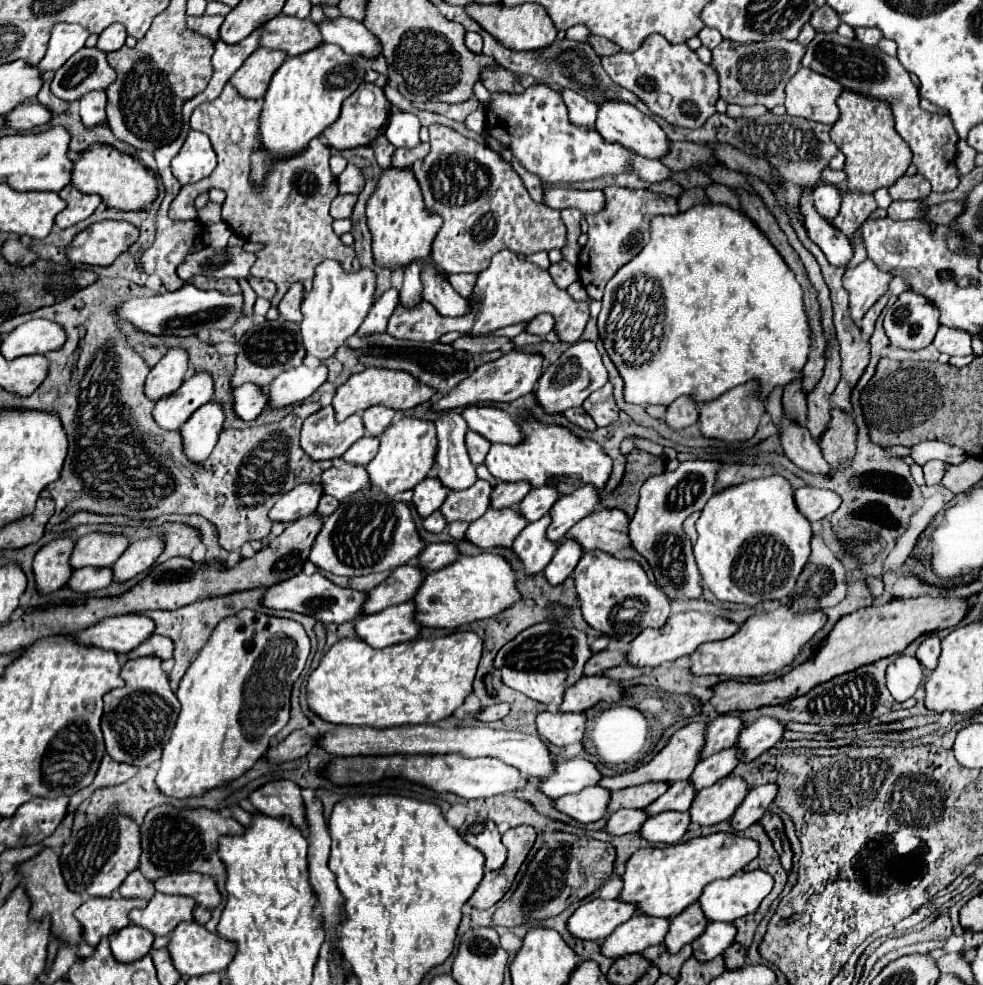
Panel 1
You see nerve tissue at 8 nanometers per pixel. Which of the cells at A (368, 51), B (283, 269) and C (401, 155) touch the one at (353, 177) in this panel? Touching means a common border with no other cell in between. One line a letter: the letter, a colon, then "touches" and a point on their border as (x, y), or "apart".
A: apart
B: touches (337, 185)
C: apart

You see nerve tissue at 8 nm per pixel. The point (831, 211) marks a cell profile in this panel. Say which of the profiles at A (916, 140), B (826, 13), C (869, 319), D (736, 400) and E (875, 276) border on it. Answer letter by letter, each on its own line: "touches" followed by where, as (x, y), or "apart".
A: apart
B: apart
C: apart
D: apart
E: apart

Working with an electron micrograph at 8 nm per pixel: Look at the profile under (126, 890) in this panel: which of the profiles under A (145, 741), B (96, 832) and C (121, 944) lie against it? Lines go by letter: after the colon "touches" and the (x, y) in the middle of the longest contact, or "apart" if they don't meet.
A: apart
B: touches (125, 878)
C: apart

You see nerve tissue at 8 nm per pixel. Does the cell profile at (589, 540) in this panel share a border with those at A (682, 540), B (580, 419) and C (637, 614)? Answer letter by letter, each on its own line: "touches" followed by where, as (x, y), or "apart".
A: touches (628, 535)
B: apart
C: touches (599, 550)

